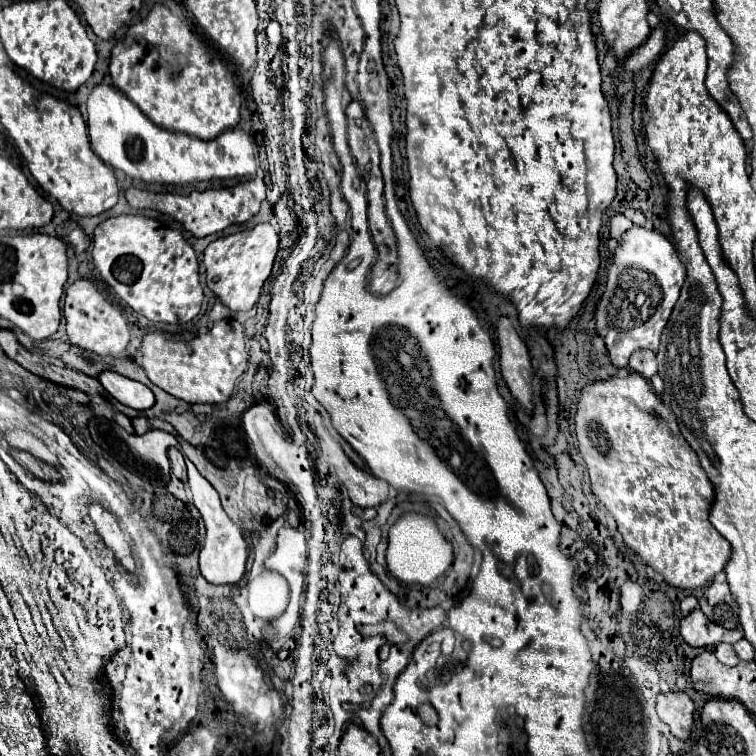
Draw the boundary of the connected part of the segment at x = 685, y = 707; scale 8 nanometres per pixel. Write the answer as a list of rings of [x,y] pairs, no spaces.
[[[665,691],[657,695],[657,715],[669,725],[671,733],[687,741],[693,725],[693,701],[683,691]]]

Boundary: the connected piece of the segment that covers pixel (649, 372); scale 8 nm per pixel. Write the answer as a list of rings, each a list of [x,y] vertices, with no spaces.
[[[637,349],[629,359],[629,369],[643,375],[645,379],[651,379],[657,373],[655,353],[649,349]]]

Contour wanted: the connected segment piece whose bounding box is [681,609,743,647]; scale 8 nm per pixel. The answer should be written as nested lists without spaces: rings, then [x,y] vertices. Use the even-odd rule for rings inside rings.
[[[695,609],[681,619],[681,635],[691,647],[711,647],[717,643],[737,643],[743,637],[743,631],[723,629]]]

